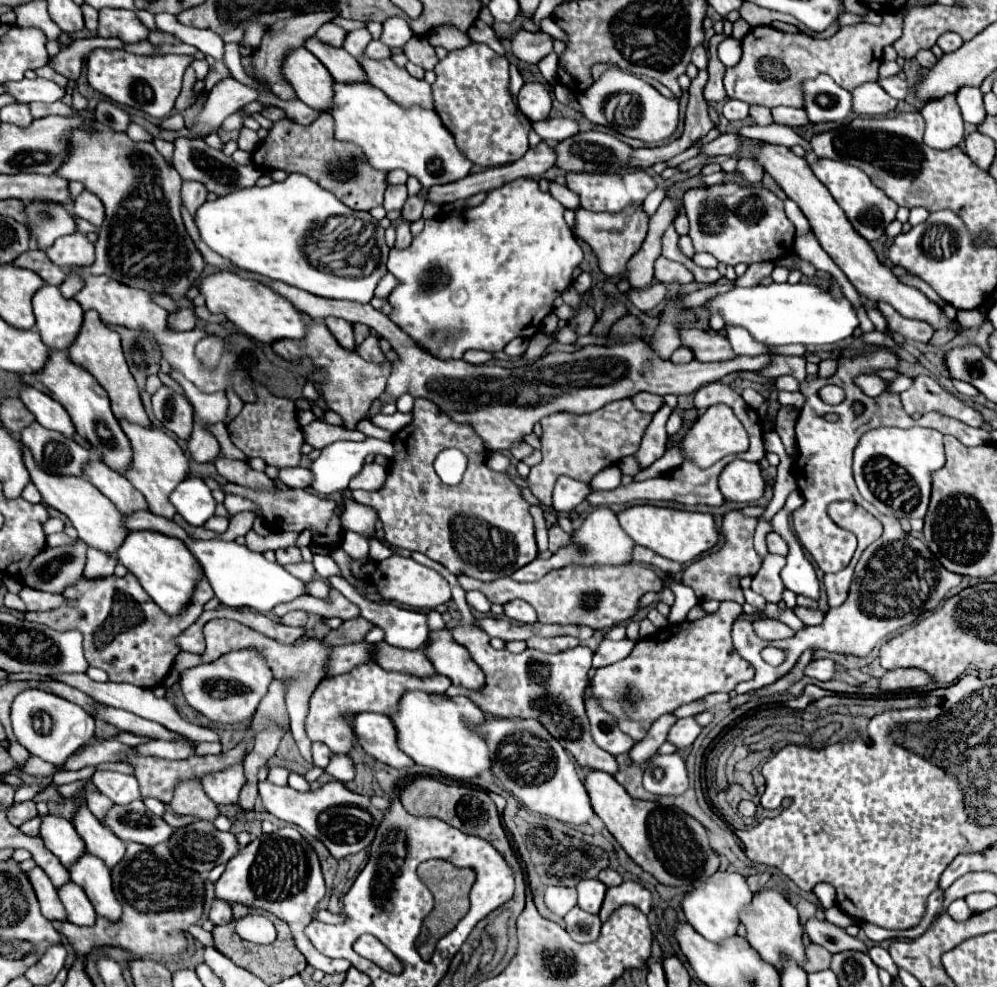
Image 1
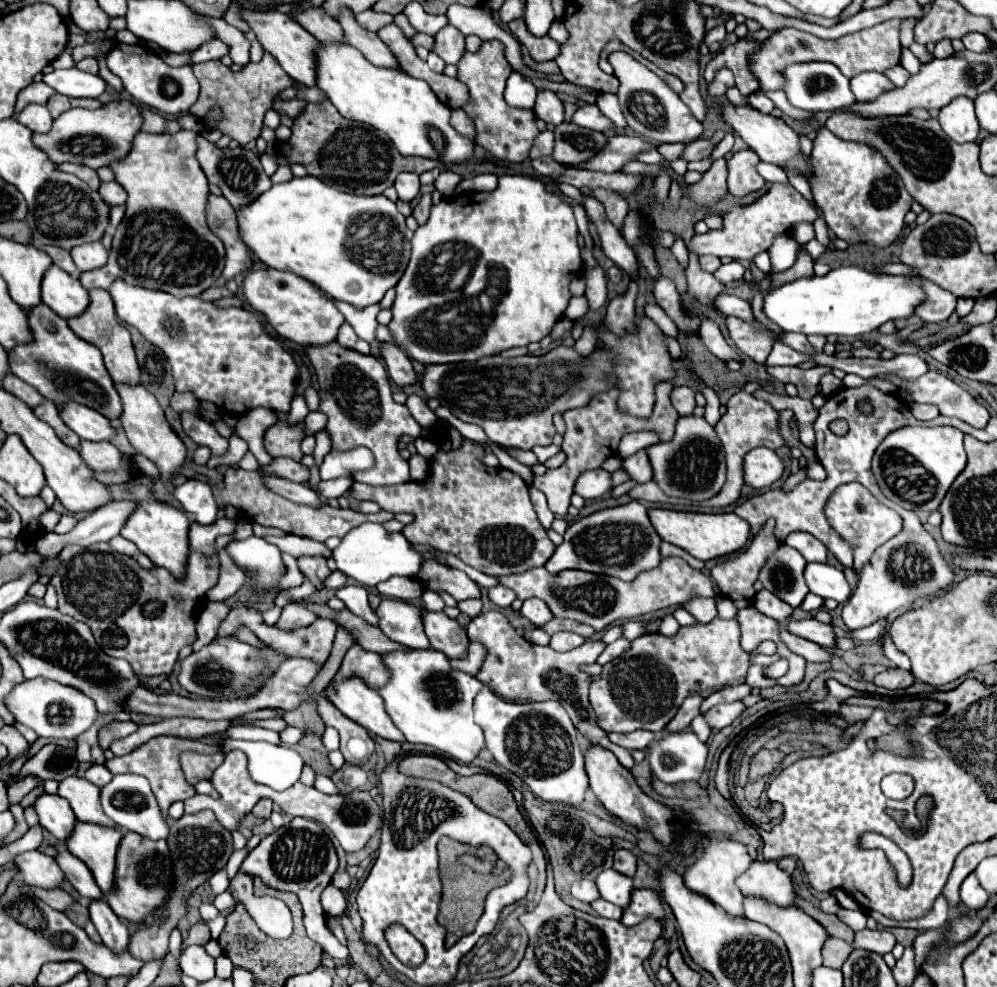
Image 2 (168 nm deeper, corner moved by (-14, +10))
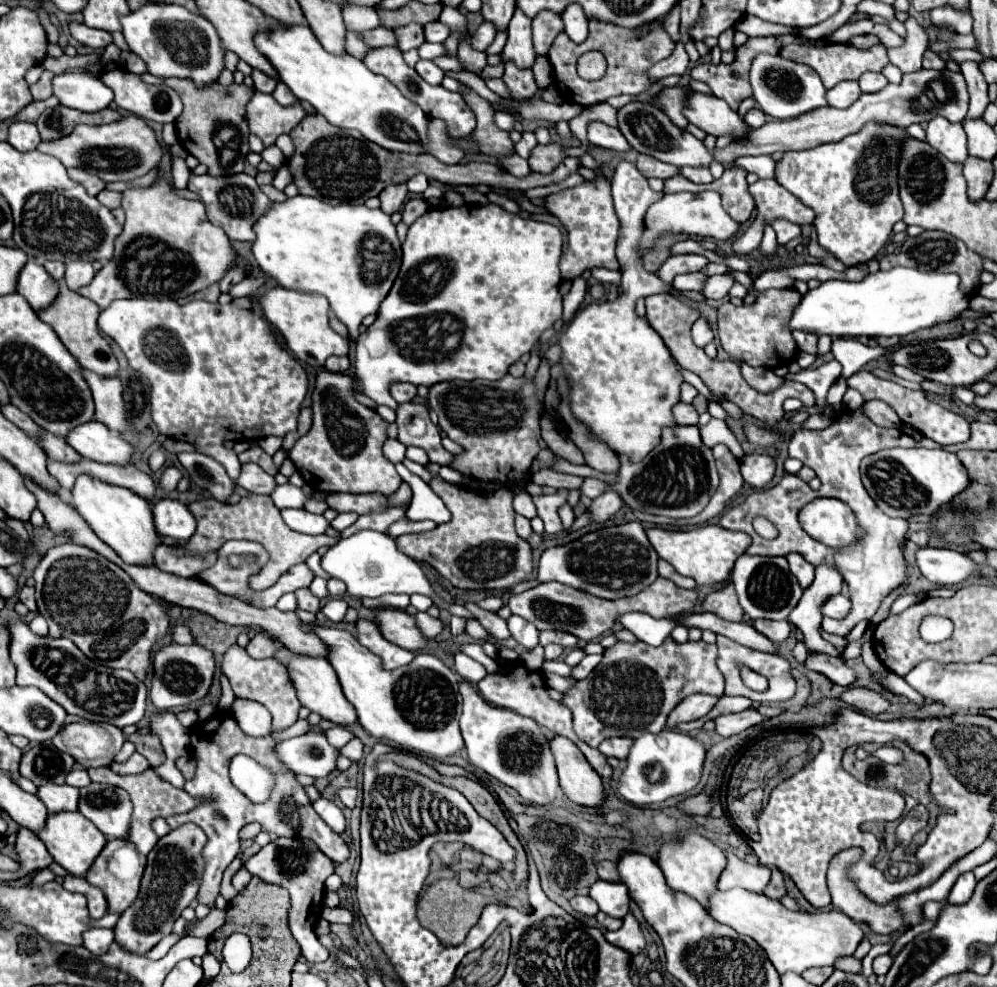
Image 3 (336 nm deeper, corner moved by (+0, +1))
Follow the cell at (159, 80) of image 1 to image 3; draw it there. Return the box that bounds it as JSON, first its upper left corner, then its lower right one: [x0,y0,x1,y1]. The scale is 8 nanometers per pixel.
[101,69,183,123]

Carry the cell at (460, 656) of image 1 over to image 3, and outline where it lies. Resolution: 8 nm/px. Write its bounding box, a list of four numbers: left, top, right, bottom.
[373,609,427,651]

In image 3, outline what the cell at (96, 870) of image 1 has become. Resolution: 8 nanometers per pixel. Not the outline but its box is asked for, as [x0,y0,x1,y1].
[37,811,107,877]

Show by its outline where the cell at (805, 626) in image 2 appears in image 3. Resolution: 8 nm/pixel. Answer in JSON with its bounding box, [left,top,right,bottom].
[807,653,857,687]

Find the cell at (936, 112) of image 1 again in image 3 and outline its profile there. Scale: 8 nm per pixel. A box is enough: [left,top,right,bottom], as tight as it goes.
[927,117,967,163]

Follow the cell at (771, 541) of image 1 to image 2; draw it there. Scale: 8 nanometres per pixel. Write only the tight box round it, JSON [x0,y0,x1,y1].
[785,532,827,562]

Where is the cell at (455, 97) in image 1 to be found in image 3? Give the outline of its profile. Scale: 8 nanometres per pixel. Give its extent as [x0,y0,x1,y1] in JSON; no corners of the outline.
[463,89,513,157]

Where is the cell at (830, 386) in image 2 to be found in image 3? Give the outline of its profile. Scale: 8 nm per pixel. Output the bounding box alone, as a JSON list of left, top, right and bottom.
[645,293,815,429]

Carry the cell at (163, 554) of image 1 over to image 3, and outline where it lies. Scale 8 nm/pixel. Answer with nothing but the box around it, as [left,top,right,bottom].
[73,475,159,565]

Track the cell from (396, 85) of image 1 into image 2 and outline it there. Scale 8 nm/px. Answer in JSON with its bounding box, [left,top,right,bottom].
[339,8,401,70]

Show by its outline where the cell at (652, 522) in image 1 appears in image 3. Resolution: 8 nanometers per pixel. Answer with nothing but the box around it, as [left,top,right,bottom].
[647,525,751,585]

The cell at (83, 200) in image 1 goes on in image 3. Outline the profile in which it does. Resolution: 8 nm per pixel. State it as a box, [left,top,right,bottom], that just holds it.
[97,191,121,209]

